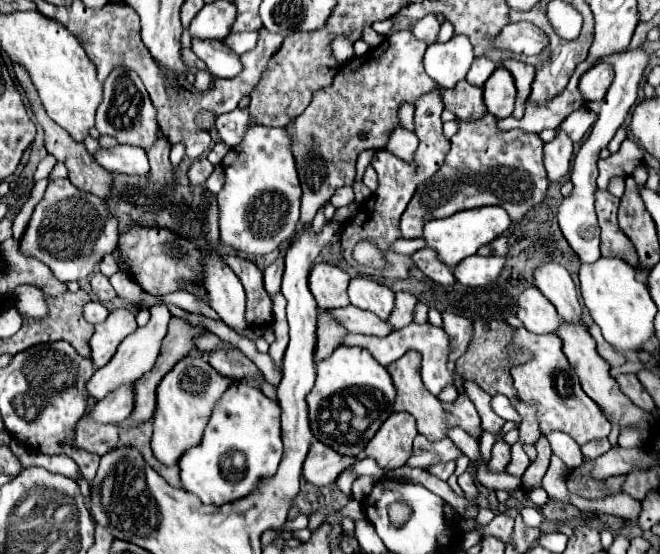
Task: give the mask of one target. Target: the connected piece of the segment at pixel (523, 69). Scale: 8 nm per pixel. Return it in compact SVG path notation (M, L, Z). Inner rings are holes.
M513 59L507 61L505 67L511 71L515 83L517 85L523 85L523 93L519 91L519 95L517 95L517 109L515 109L515 111L521 111L523 113L523 105L525 105L529 93L531 93L531 83L533 83L533 77L535 77L535 67L525 65L521 61L513 61Z

